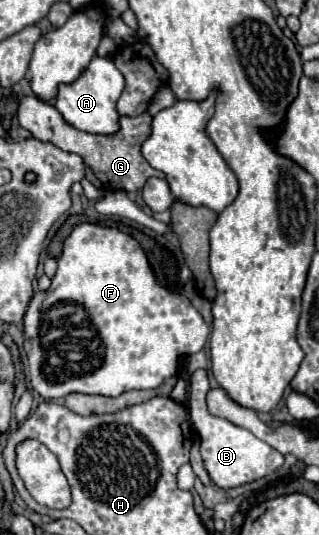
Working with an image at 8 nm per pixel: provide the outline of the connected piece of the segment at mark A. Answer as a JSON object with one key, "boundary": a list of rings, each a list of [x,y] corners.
{"boundary":[[[94,57],[88,69],[76,79],[76,83],[64,85],[56,97],[56,109],[64,115],[66,123],[72,123],[76,129],[96,135],[114,135],[120,129],[120,113],[116,109],[118,97],[124,89],[124,75],[116,69],[112,59],[108,57]]]}

